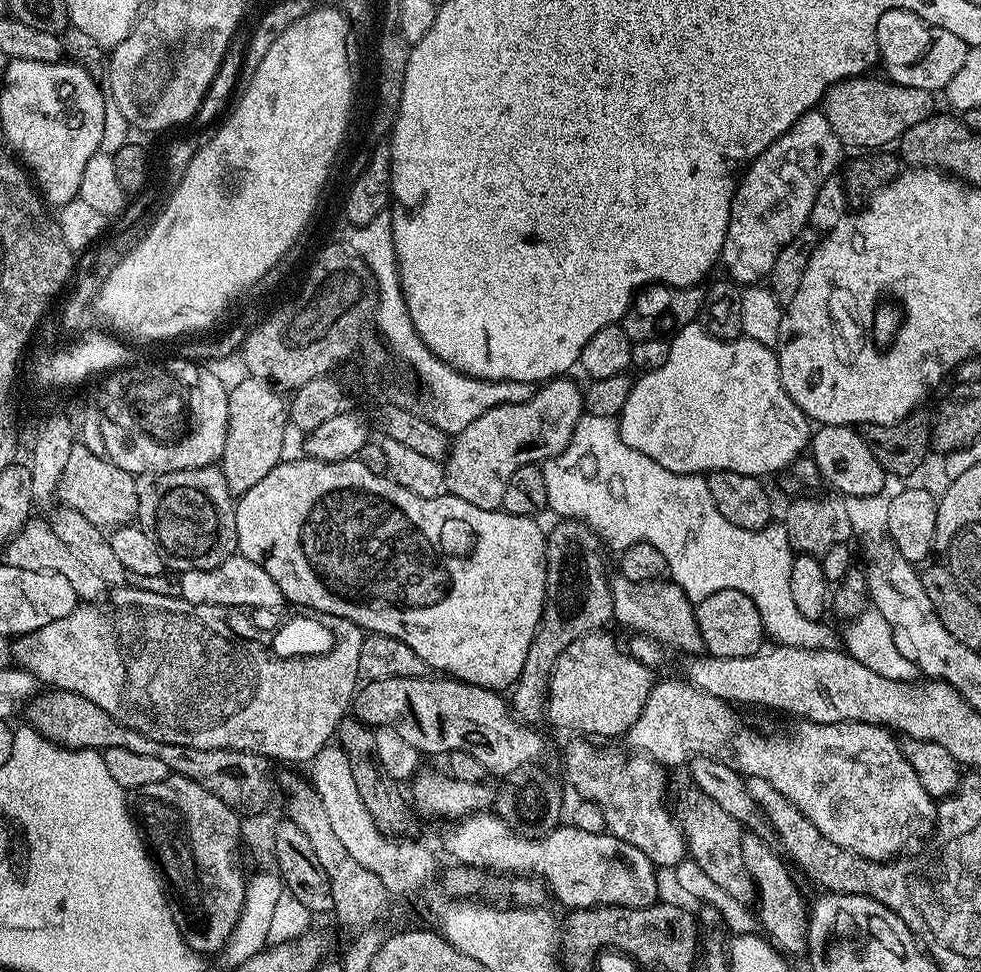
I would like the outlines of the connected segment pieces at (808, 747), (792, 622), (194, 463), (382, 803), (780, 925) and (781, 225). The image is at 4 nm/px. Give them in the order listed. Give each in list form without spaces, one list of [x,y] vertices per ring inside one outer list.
[[[680,680],[653,683],[638,722],[634,722],[626,734],[626,741],[632,747],[629,749],[650,757],[668,770],[675,764],[687,765],[693,756],[709,756],[726,762],[745,777],[766,778],[766,782],[794,802],[834,846],[842,846],[842,850],[850,850],[867,860],[887,862],[903,857],[907,848],[914,847],[923,838],[927,828],[929,831],[937,801],[924,789],[918,774],[914,774],[914,766],[910,766],[904,756],[901,741],[896,741],[897,737],[889,729],[879,724],[859,724],[857,720],[816,724],[813,720],[797,719],[793,723],[796,725],[785,732],[755,732],[740,721],[736,713],[739,711],[727,700]]]
[[[587,414],[581,416],[566,448],[543,461],[542,467],[546,478],[548,508],[556,511],[557,517],[584,521],[609,549],[623,550],[635,544],[654,546],[658,554],[666,558],[667,575],[672,583],[678,585],[694,602],[710,598],[710,594],[718,590],[742,590],[742,594],[746,594],[754,606],[758,606],[764,631],[771,639],[772,636],[776,639],[773,641],[777,645],[801,647],[802,621],[798,606],[794,606],[794,597],[790,595],[790,566],[794,549],[783,523],[767,524],[757,532],[734,526],[734,522],[722,518],[722,510],[718,510],[714,498],[710,498],[710,486],[703,475],[666,470],[666,466],[658,466],[654,458],[646,458],[646,454],[626,446],[620,437],[619,423],[613,418]]]
[[[208,370],[201,371],[199,388],[193,396],[193,411],[195,414],[195,431],[188,440],[176,448],[159,448],[152,440],[144,436],[123,432],[120,428],[108,426],[104,431],[107,437],[105,442],[105,455],[112,461],[114,466],[121,467],[134,476],[157,476],[174,470],[190,470],[191,468],[207,468],[215,465],[220,457],[224,455],[226,446],[226,434],[228,433],[228,409],[229,385],[223,384],[214,373]]]
[[[345,718],[336,728],[335,739],[350,758],[350,771],[354,774],[354,783],[358,785],[358,794],[362,794],[362,802],[366,802],[366,810],[370,810],[376,825],[390,836],[399,836],[402,840],[417,839],[421,835],[420,824],[416,821],[417,813],[410,807],[405,793],[404,796],[400,793],[401,785],[382,766],[375,731],[358,719]]]
[[[745,835],[742,843],[744,845],[744,861],[754,881],[754,896],[757,901],[760,899],[759,927],[765,928],[763,931],[766,933],[767,939],[781,953],[803,953],[808,947],[810,908],[806,902],[804,905],[804,896],[800,893],[795,878],[792,877],[793,869],[789,867],[785,857],[775,847],[772,849],[770,845],[764,844],[768,842],[761,842],[755,835]]]
[[[813,110],[806,113],[786,134],[782,134],[757,160],[748,165],[741,175],[740,183],[732,199],[730,222],[724,239],[722,268],[729,277],[741,286],[756,286],[763,278],[771,277],[772,267],[778,254],[808,224],[808,215],[814,206],[814,198],[820,189],[821,180],[828,179],[837,171],[840,164],[842,145],[830,128],[823,111]]]

